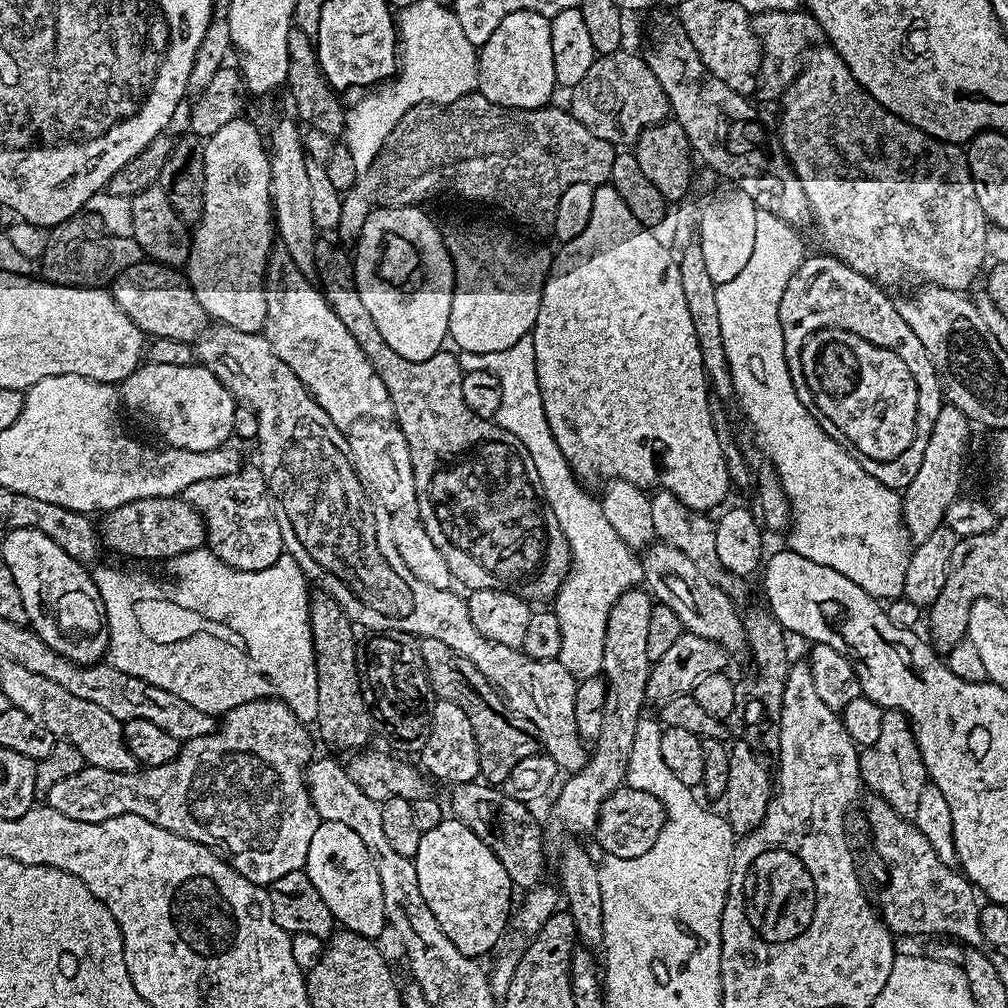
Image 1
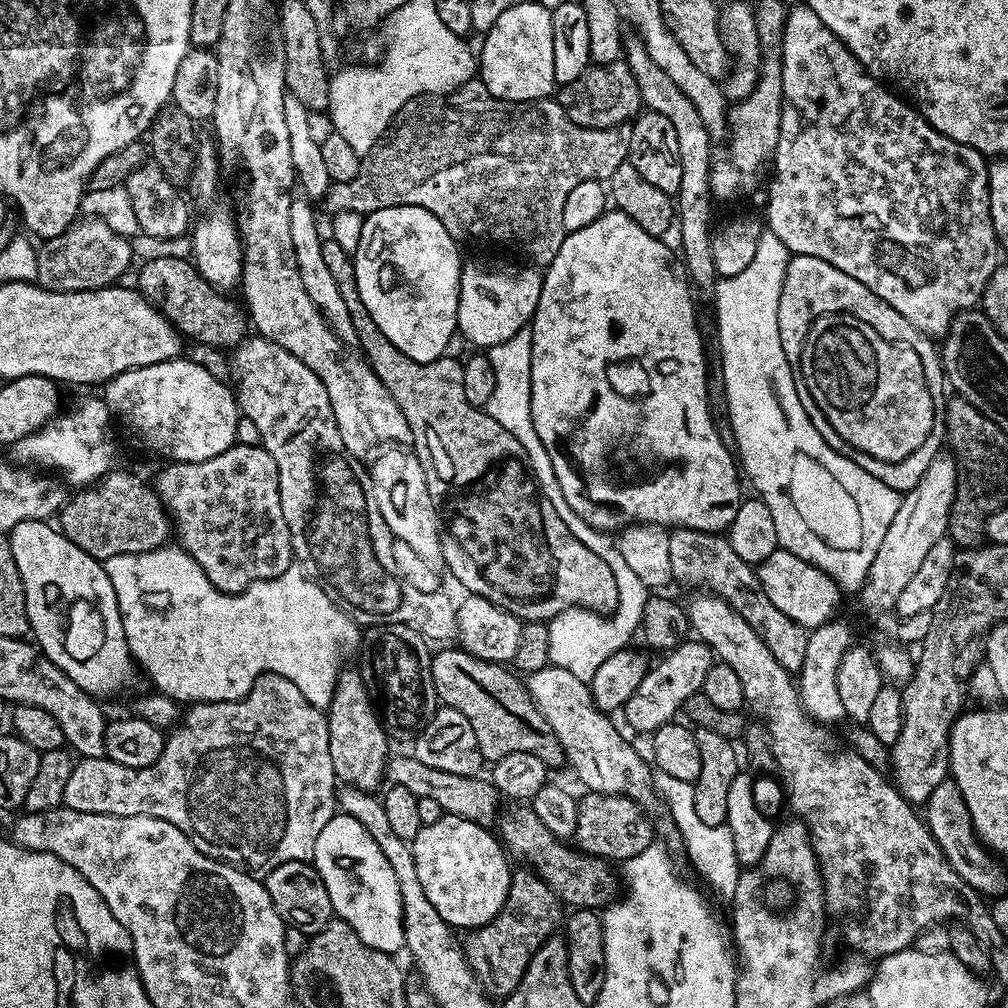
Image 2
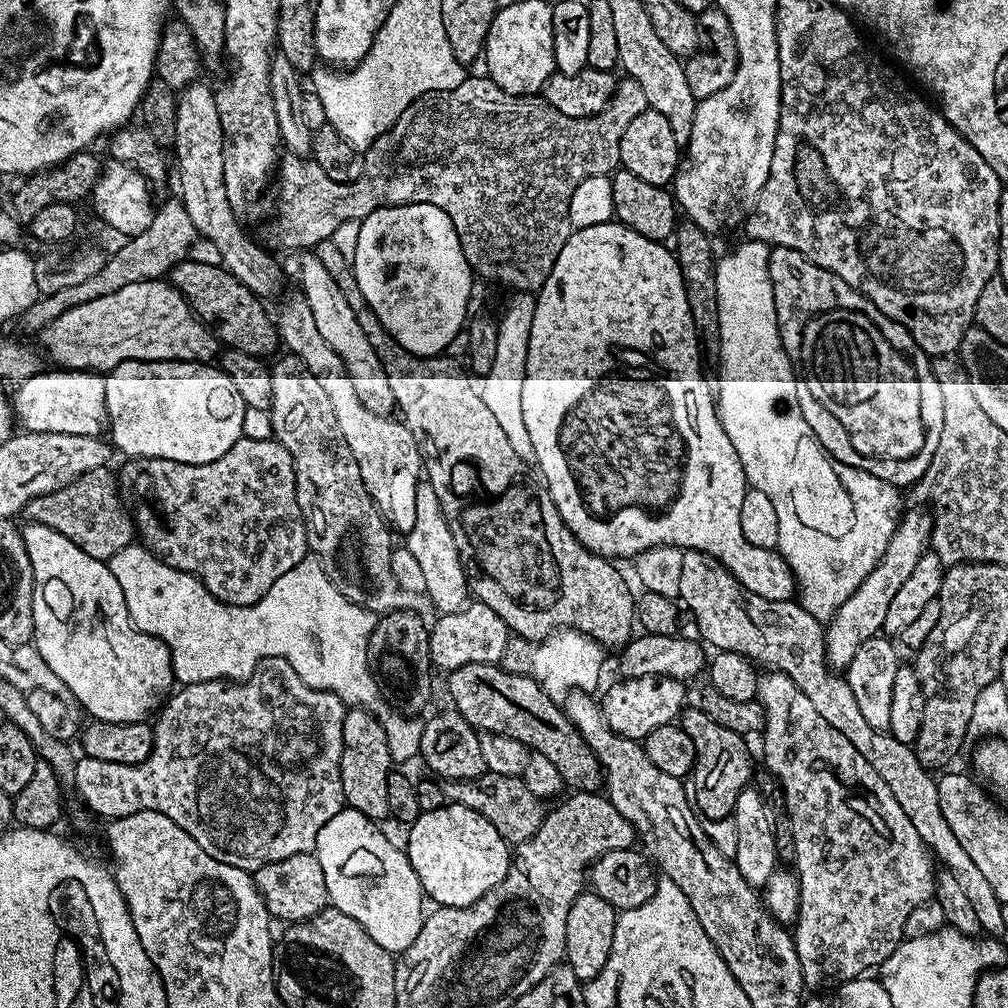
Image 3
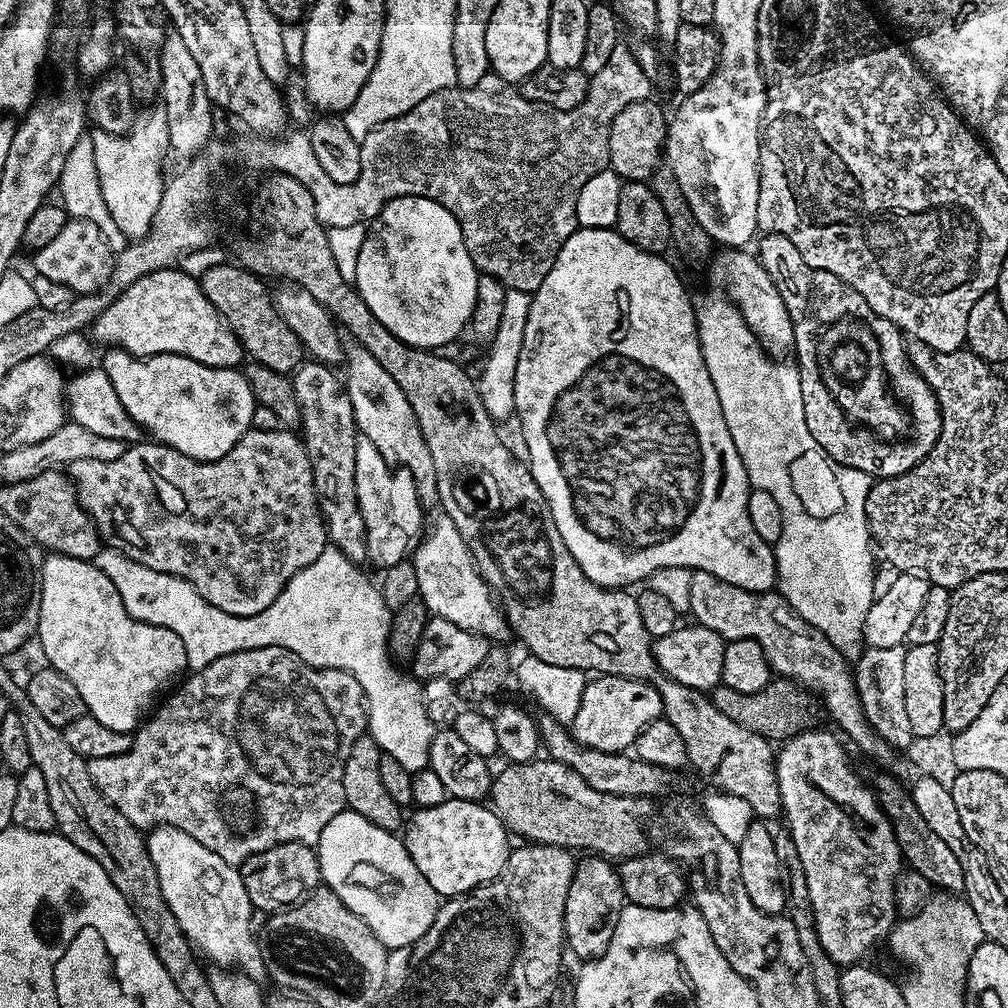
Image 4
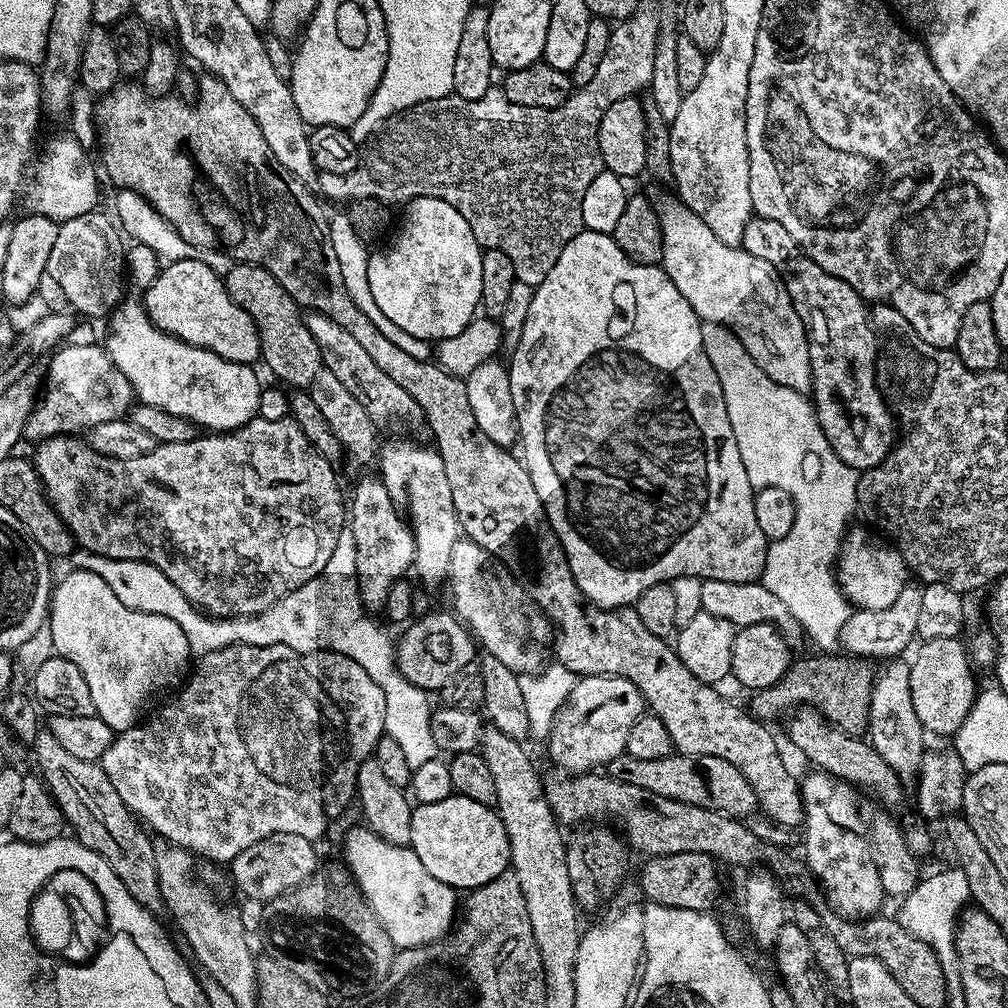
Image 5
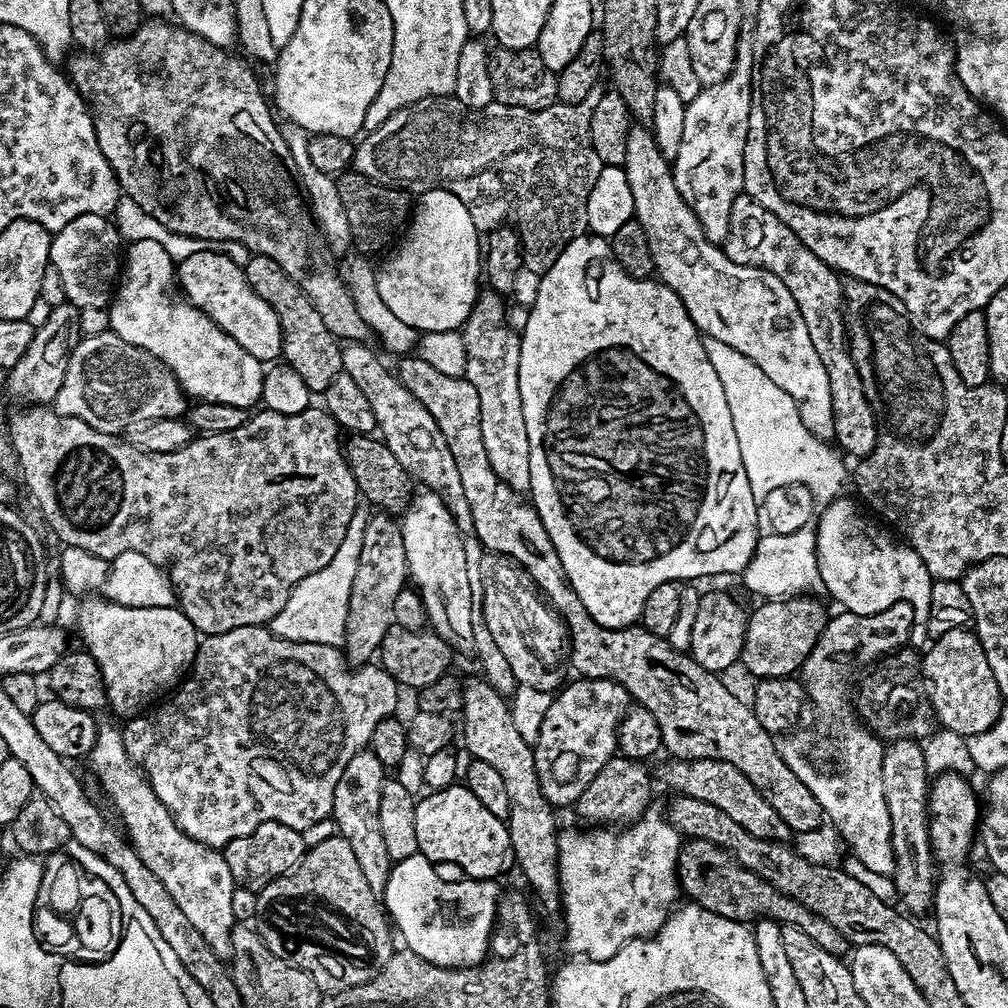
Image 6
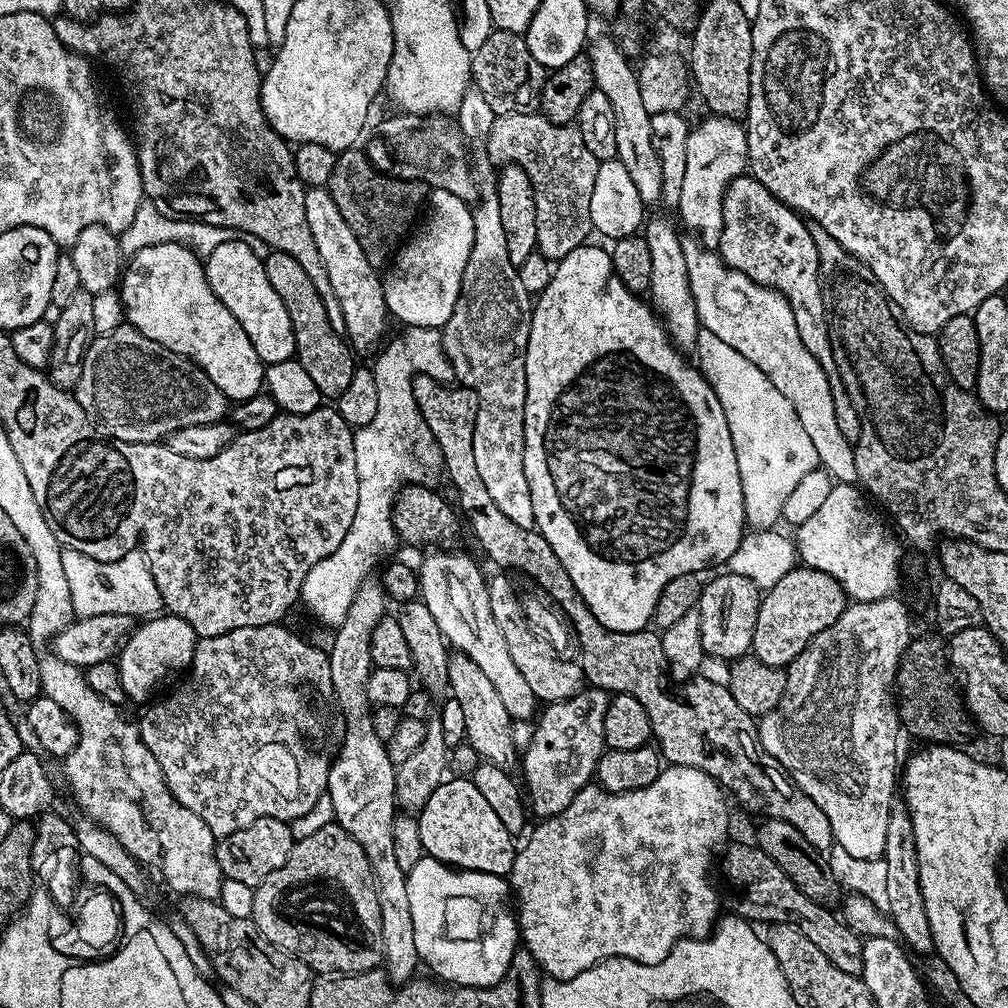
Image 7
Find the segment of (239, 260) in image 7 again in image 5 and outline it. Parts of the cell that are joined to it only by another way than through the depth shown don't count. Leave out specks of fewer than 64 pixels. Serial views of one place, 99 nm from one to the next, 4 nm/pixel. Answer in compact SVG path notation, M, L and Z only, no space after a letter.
M176 258L172 264L163 265L162 270L157 271L156 281L148 288L143 289L143 297L146 299L148 317L154 321L156 327L162 328L166 334L178 336L188 344L204 347L214 354L220 355L224 360L239 360L241 362L256 362L260 360L260 335L250 318L230 298L226 290L221 273L212 272L212 268L206 261L202 260L184 260L185 258Z

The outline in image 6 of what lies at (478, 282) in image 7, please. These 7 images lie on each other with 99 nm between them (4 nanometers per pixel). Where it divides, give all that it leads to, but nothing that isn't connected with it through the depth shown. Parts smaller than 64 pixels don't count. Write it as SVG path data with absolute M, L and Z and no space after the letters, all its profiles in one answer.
M484 290L477 295L476 305L472 308L472 313L466 318L466 322L462 329L466 352L466 370L464 371L464 376L470 381L470 383L472 383L474 390L478 392L478 402L480 403L480 425L482 426L482 446L486 446L486 458L490 460L490 466L494 470L494 474L498 474L498 478L502 482L506 482L506 486L510 486L513 492L517 494L524 494L530 489L530 442L526 438L526 418L522 418L522 398L518 394L518 358L520 357L520 337L517 329L512 329L511 326L504 321L504 300L505 297L495 290Z

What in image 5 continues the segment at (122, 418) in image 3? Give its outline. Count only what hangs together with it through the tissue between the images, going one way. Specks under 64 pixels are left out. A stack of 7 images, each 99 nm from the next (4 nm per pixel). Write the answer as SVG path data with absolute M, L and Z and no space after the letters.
M129 298L125 299L123 303L112 312L107 323L108 322L108 344L106 343L106 351L109 358L114 362L114 366L118 366L118 370L122 370L122 374L126 374L126 378L130 382L135 399L139 401L139 403L149 404L158 410L164 410L166 414L178 414L178 418L186 418L191 424L197 425L204 430L211 430L216 434L230 432L233 428L241 428L246 422L257 419L258 398L260 397L262 381L256 377L256 372L252 369L255 367L249 366L247 363L239 360L224 360L220 355L214 354L210 350L206 350L204 347L188 344L178 336L166 334L162 328L156 327L154 321L148 317L148 309L143 303L141 303L141 301L139 304L136 300L129 300Z

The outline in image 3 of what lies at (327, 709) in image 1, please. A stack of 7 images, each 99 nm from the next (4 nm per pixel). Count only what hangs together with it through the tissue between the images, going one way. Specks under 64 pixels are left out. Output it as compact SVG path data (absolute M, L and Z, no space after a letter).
M352 706L345 711L342 722L342 794L349 808L366 814L366 818L377 822L389 819L390 801L386 784L394 770L394 761L390 754L388 735L380 724L380 719L366 708Z

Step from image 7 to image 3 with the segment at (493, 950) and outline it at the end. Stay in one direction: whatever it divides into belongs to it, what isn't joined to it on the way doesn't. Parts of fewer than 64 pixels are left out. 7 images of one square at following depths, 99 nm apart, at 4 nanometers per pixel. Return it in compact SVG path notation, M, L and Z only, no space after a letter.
M345 806L318 830L314 854L322 866L322 874L326 874L331 907L350 914L378 946L399 954L405 952L422 930L426 897L414 866L410 866L407 851L380 828L383 827L366 818L366 814Z

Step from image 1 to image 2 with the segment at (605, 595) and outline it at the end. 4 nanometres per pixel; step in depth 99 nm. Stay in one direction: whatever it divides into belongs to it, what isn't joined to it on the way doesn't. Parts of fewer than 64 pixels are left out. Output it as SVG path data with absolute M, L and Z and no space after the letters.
M531 327L518 330L514 338L506 338L506 342L498 342L498 346L487 349L486 355L490 366L494 366L494 394L490 394L490 402L486 406L486 411L502 430L510 430L518 442L522 442L522 450L526 450L528 461L532 467L532 477L540 487L540 492L554 506L554 511L558 513L558 518L566 522L570 534L578 538L598 558L610 566L614 572L614 582L618 584L618 602L611 614L601 614L592 612L588 608L568 608L565 612L559 612L557 616L547 621L550 630L550 656L549 665L562 670L570 670L574 678L591 682L594 678L594 670L610 658L618 650L629 647L633 643L632 632L639 629L642 622L642 606L646 606L650 589L634 575L634 570L626 566L626 558L616 549L613 537L591 528L590 525L578 516L570 508L570 502L566 502L565 495L562 494L562 486L558 486L558 474L554 474L554 462L550 462L550 454L546 454L546 446L542 446L542 438L538 438L538 430L534 430L534 422L530 414L530 354L532 353L532 330Z

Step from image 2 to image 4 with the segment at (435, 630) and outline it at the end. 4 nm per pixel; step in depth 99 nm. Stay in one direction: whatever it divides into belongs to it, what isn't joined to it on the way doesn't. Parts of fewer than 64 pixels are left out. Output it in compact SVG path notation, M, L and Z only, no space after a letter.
M305 362L291 377L296 397L300 403L300 422L304 448L312 463L316 483L316 497L320 499L320 512L328 531L331 547L346 558L357 562L368 559L366 534L362 510L358 506L358 494L354 486L354 462L356 461L356 419L350 406L345 381L335 376L326 364Z

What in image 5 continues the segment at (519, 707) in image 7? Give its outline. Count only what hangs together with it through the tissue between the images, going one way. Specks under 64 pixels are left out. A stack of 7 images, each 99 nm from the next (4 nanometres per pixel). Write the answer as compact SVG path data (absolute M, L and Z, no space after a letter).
M392 440L384 449L381 447L379 449L381 460L380 468L384 473L382 473L382 479L384 485L388 488L388 491L393 494L399 494L399 492L405 492L408 495L408 512L406 508L406 516L410 521L410 531L414 534L414 542L416 543L416 563L414 565L414 572L417 572L422 579L425 580L428 584L444 584L448 578L448 567L451 562L451 551L454 549L454 544L456 540L461 539L462 533L460 530L460 523L456 517L456 511L454 510L454 494L450 494L450 482L446 479L446 466L442 466L442 458L440 457L439 452L436 451L435 447L429 446L428 448L424 444L415 444L412 440Z

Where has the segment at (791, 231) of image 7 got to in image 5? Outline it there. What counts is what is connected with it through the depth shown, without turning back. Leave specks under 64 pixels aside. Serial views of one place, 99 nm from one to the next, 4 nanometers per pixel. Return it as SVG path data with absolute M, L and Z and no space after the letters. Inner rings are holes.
M753 215L752 220L746 222L746 230L742 234L742 246L747 252L754 254L754 258L762 258L766 262L770 262L770 266L774 266L774 270L780 276L781 282L786 286L786 290L794 302L794 310L798 310L798 318L802 318L810 346L810 366L812 367L810 399L816 409L816 421L820 423L822 434L826 434L834 454L838 454L838 458L842 462L846 462L846 466L857 470L878 466L894 447L894 440L884 438L884 430L894 428L894 418L886 418L886 414L894 413L888 407L884 395L872 390L872 387L876 385L878 340L876 344L877 329L874 324L874 329L872 329L872 324L868 321L868 312L864 309L866 307L865 301L849 284L832 276L826 270L822 270L822 266L814 263L796 245L794 238L790 238L787 230L770 218ZM858 398L868 398L868 402L872 402L872 414L858 414L858 404L856 404Z

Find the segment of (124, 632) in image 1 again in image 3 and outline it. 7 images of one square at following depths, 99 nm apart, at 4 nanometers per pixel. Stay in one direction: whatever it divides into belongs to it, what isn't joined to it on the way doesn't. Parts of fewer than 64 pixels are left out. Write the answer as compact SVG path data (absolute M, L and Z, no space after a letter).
M139 542L127 544L106 563L110 574L118 578L118 586L122 586L122 598L126 598L126 610L130 610L134 626L158 638L171 650L172 674L181 685L211 680L247 680L260 661L269 660L272 656L284 656L286 662L294 666L298 678L306 682L306 686L320 692L333 692L345 705L359 706L374 713L388 735L393 761L412 760L420 756L424 720L397 712L388 703L382 695L382 689L368 659L368 643L378 619L377 613L351 604L336 589L336 583L328 577L325 565L319 560L306 558L301 564L294 566L294 570L286 570L286 574L282 574L282 578L278 578L278 582L270 586L267 594L250 606L223 604L209 594L197 576L191 576L162 562Z

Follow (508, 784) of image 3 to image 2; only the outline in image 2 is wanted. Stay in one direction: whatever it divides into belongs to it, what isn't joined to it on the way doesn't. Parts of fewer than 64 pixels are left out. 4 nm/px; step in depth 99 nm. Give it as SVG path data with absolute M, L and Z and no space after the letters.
M408 754L408 756L396 756L393 755L391 759L388 761L388 770L386 773L386 780L389 785L397 784L398 786L406 786L406 790L410 790L410 794L414 794L415 796L425 796L426 798L431 798L433 801L437 801L440 805L440 808L444 810L445 815L451 815L451 816L458 816L462 818L466 818L467 821L472 821L476 825L481 825L483 828L489 829L490 827L493 827L498 820L499 814L500 814L500 805L498 806L498 802L501 801L501 795L498 792L497 788L492 784L492 782L489 779L482 779L482 776L466 776L466 775L460 775L460 774L453 774L453 773L447 773L444 770L434 770L434 766L425 766L424 763L418 762L418 758L414 754Z

